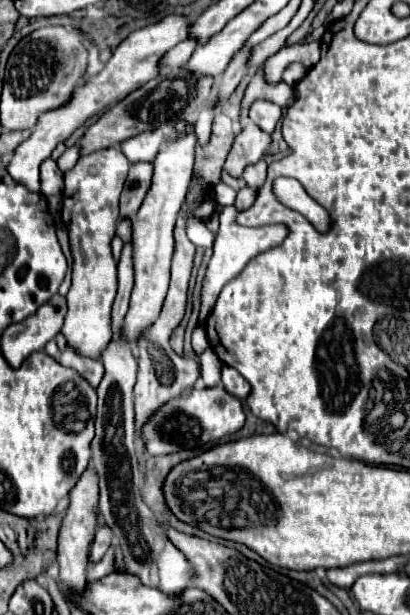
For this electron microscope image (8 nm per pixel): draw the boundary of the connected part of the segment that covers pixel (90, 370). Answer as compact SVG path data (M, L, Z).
M68 347L64 349L62 357L60 357L60 363L64 367L70 367L74 369L78 375L82 375L94 389L98 387L98 383L102 381L104 377L104 367L100 361L88 361L86 357L76 357Z

